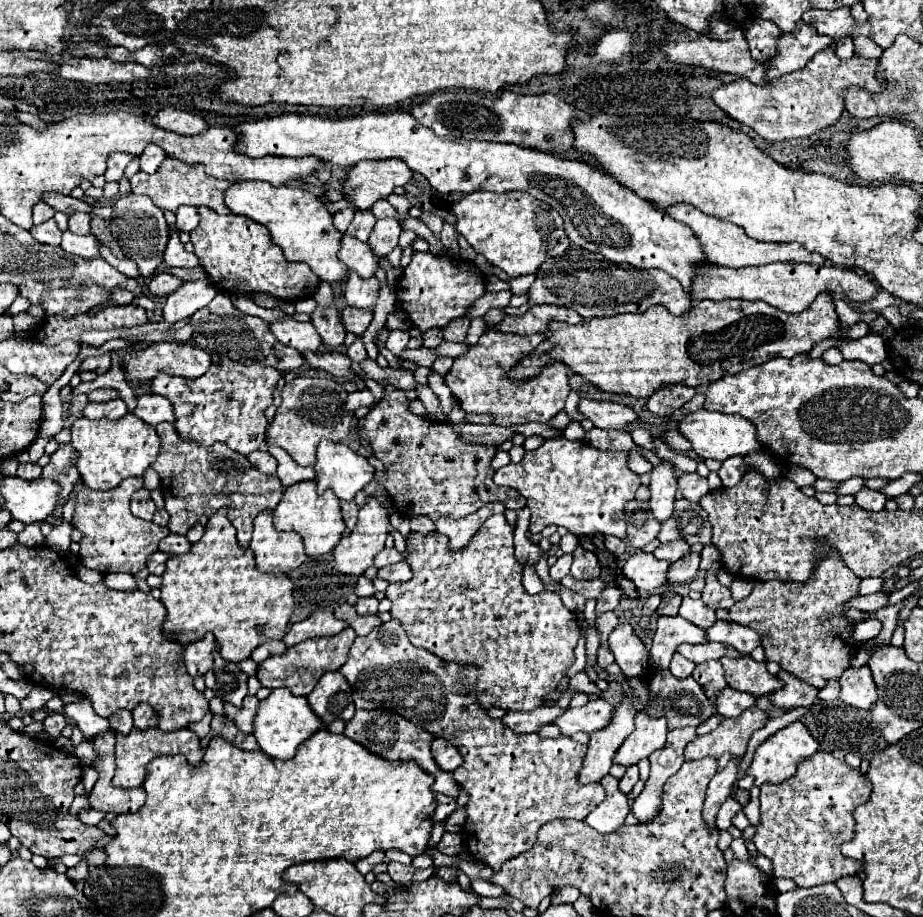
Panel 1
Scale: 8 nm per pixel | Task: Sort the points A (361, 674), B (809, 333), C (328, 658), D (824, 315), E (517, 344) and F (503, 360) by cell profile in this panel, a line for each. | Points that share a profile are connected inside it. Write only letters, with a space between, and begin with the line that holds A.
A
B D
C
E F

